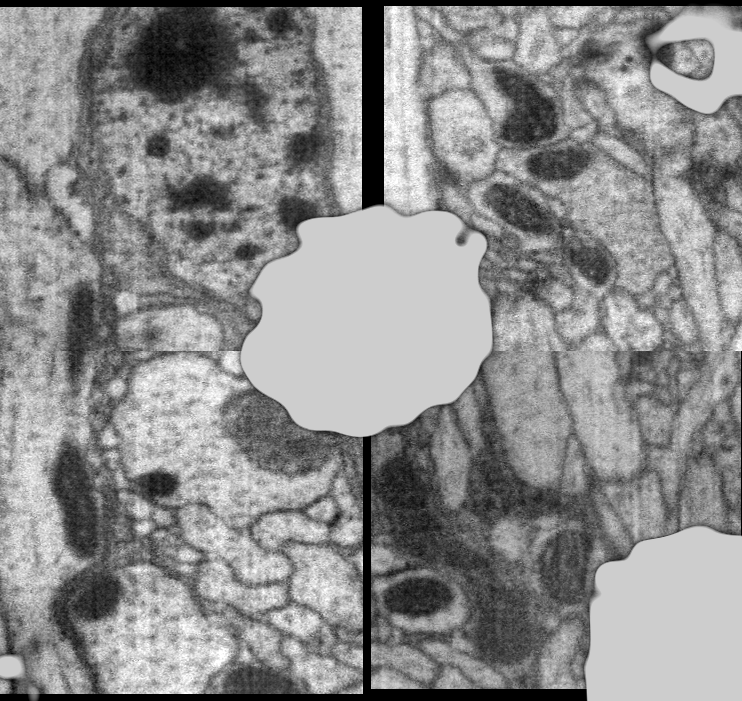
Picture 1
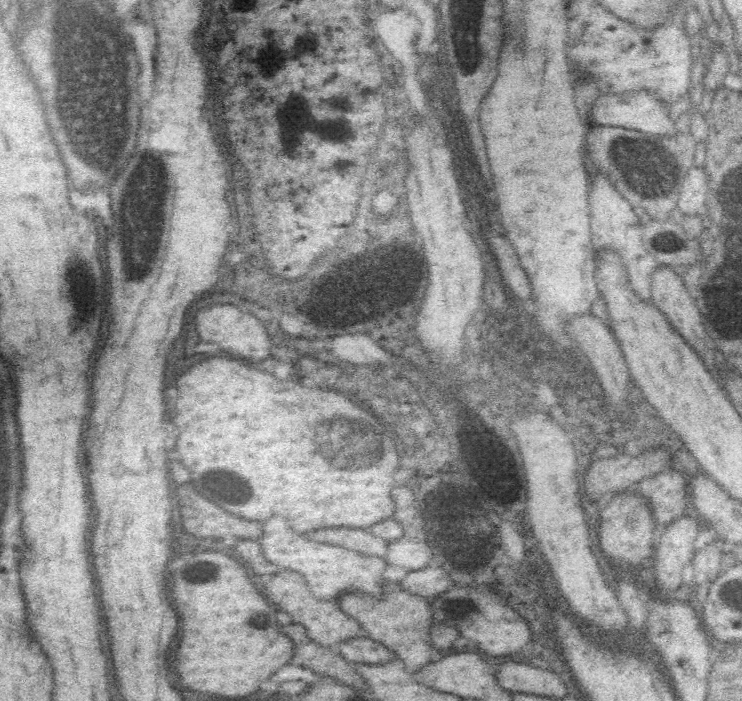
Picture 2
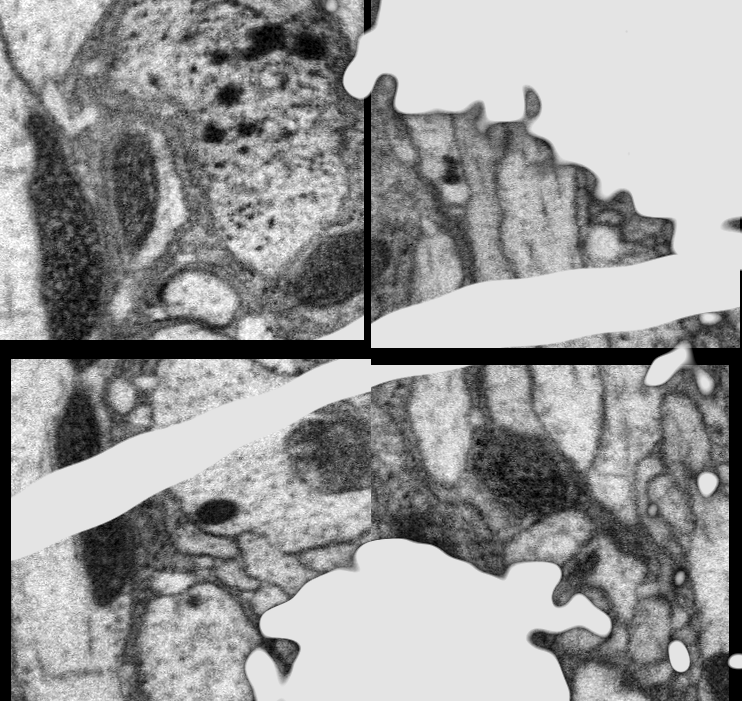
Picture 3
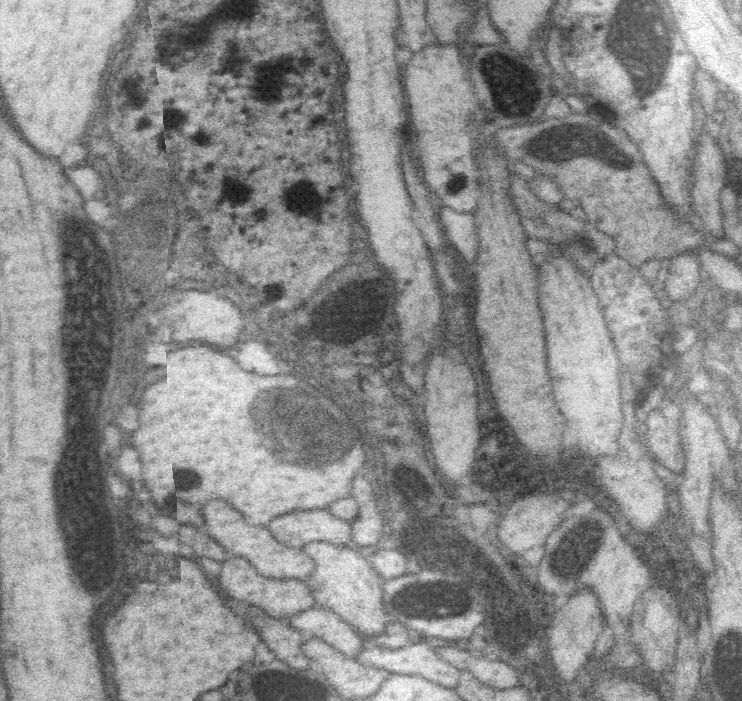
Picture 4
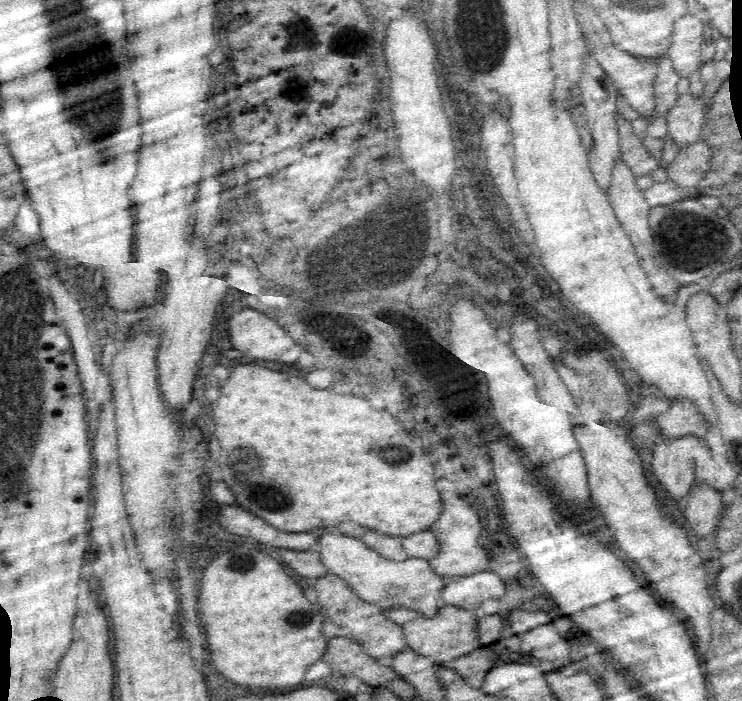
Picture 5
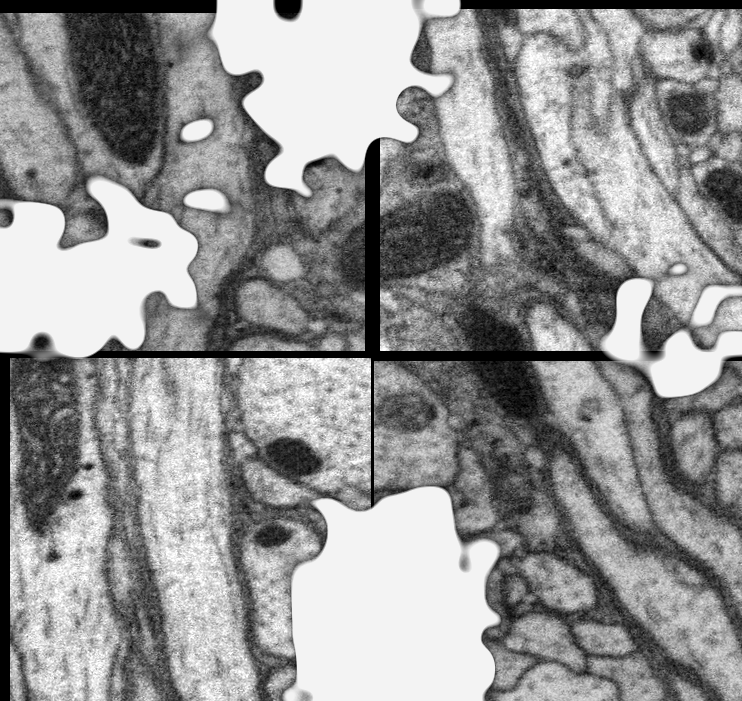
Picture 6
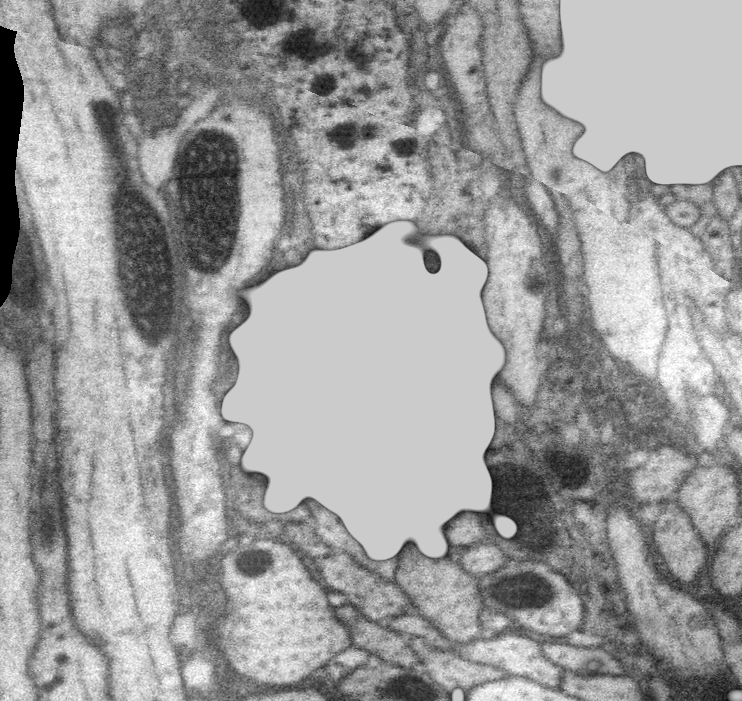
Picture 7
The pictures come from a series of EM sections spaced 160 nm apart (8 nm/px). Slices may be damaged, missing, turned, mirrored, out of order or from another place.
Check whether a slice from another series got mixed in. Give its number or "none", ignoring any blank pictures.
none

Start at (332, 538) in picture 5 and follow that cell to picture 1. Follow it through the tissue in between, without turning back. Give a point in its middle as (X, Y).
(202, 529)

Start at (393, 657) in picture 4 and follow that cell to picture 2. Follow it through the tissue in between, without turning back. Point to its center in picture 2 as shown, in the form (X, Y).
(466, 674)

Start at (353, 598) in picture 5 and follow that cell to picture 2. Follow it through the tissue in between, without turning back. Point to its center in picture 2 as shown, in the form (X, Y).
(327, 625)

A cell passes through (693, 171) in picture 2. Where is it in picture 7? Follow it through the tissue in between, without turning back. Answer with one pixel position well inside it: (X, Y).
(726, 196)

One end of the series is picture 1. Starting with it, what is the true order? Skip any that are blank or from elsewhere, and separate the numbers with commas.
1, 4, 3, 7, 2, 6, 5

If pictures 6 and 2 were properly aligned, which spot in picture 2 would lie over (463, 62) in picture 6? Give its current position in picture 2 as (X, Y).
(430, 102)

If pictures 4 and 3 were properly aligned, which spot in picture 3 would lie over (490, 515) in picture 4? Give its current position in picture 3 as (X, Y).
(482, 555)

